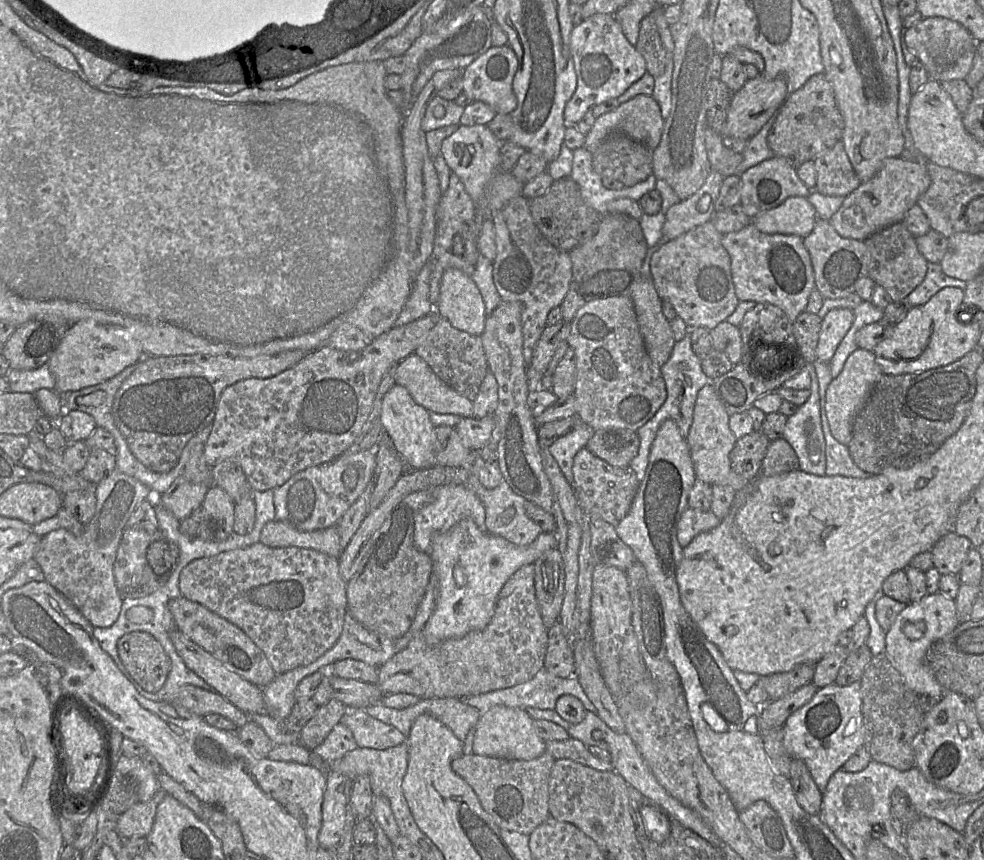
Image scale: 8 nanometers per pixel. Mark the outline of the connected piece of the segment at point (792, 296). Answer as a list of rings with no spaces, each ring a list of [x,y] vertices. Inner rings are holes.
[[[751,222],[739,231],[723,234],[722,244],[730,256],[732,280],[739,301],[775,305],[785,312],[791,322],[794,322],[796,317],[806,309],[809,295],[815,288],[815,281],[811,258],[802,237],[766,234],[759,231]]]

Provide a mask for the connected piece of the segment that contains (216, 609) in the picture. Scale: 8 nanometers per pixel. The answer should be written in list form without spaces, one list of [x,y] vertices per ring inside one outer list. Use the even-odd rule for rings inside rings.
[[[257,542],[246,548],[240,548],[222,552],[215,556],[198,558],[186,565],[179,576],[179,588],[183,597],[197,602],[229,622],[242,629],[246,635],[259,647],[265,654],[274,672],[283,674],[300,666],[306,666],[314,662],[326,651],[334,646],[339,639],[345,616],[347,614],[347,595],[345,582],[340,574],[338,559],[319,551],[299,548],[299,547],[269,547],[261,542]]]

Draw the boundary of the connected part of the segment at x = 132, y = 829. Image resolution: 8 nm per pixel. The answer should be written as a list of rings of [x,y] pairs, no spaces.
[[[159,789],[146,802],[136,802],[119,817],[115,818],[115,830],[123,840],[131,837],[146,837],[154,824],[156,810],[167,793]]]

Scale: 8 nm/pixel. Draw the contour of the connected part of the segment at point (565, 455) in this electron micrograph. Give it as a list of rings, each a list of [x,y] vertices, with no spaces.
[[[582,420],[566,435],[558,438],[551,446],[549,453],[556,460],[562,474],[573,487],[572,467],[577,452],[585,448],[595,431]]]

